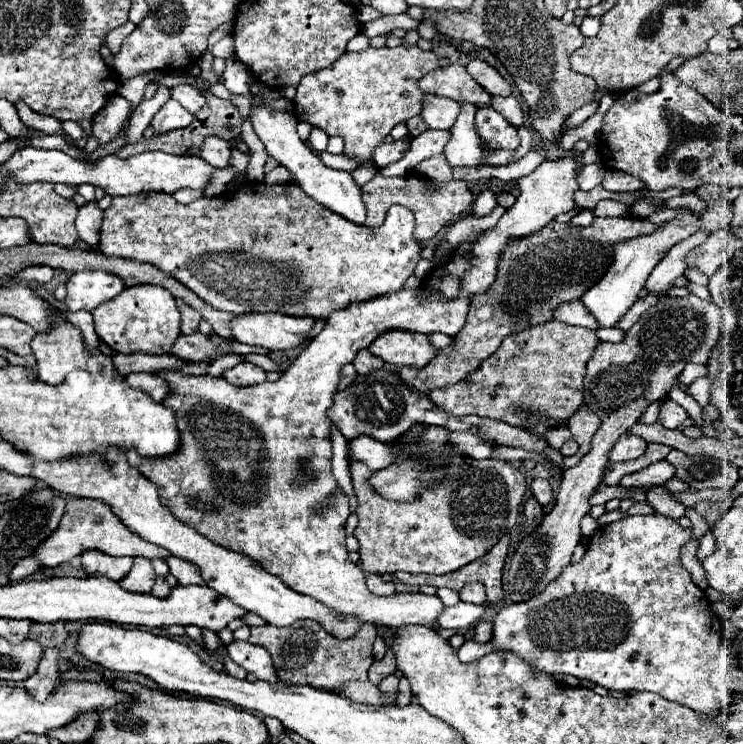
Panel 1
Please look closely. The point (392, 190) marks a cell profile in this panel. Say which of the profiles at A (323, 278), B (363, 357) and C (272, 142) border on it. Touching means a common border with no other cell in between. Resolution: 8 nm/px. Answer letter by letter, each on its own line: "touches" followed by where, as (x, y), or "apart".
A: touches (409, 211)
B: apart
C: touches (364, 204)

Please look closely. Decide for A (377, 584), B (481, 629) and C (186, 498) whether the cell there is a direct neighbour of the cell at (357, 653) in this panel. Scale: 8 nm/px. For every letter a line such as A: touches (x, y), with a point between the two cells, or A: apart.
A: apart
B: apart
C: touches (371, 622)

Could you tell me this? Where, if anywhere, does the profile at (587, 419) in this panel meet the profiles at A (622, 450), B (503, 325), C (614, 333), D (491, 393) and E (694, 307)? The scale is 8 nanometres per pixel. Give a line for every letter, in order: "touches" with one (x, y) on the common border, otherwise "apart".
A: apart
B: apart
C: apart
D: touches (575, 412)
E: touches (592, 435)

